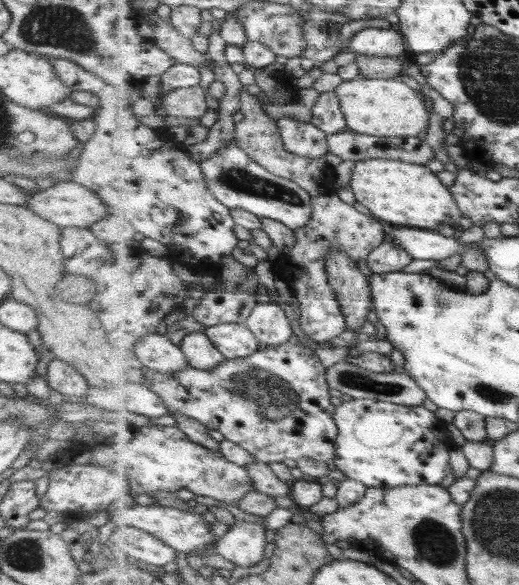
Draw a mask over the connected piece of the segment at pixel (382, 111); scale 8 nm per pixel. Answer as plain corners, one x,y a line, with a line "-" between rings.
366,78
344,82
335,89
342,101
348,127
367,136
421,136
431,125
431,106
423,93
415,91
400,78

